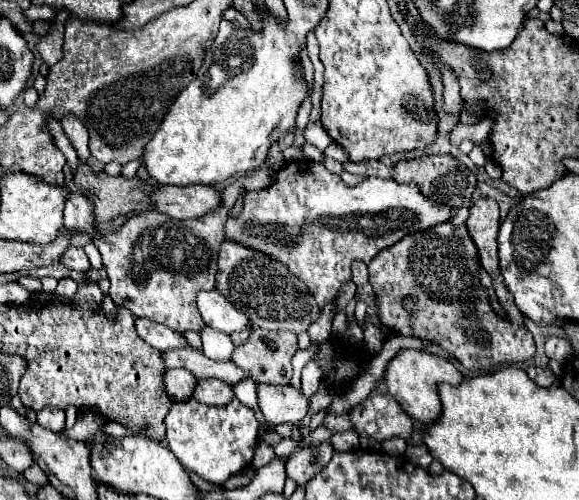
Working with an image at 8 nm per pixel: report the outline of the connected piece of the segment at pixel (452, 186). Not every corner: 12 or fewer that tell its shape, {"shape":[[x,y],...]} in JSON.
{"shape":[[451,155],[399,161],[393,181],[457,211],[477,181]]}

